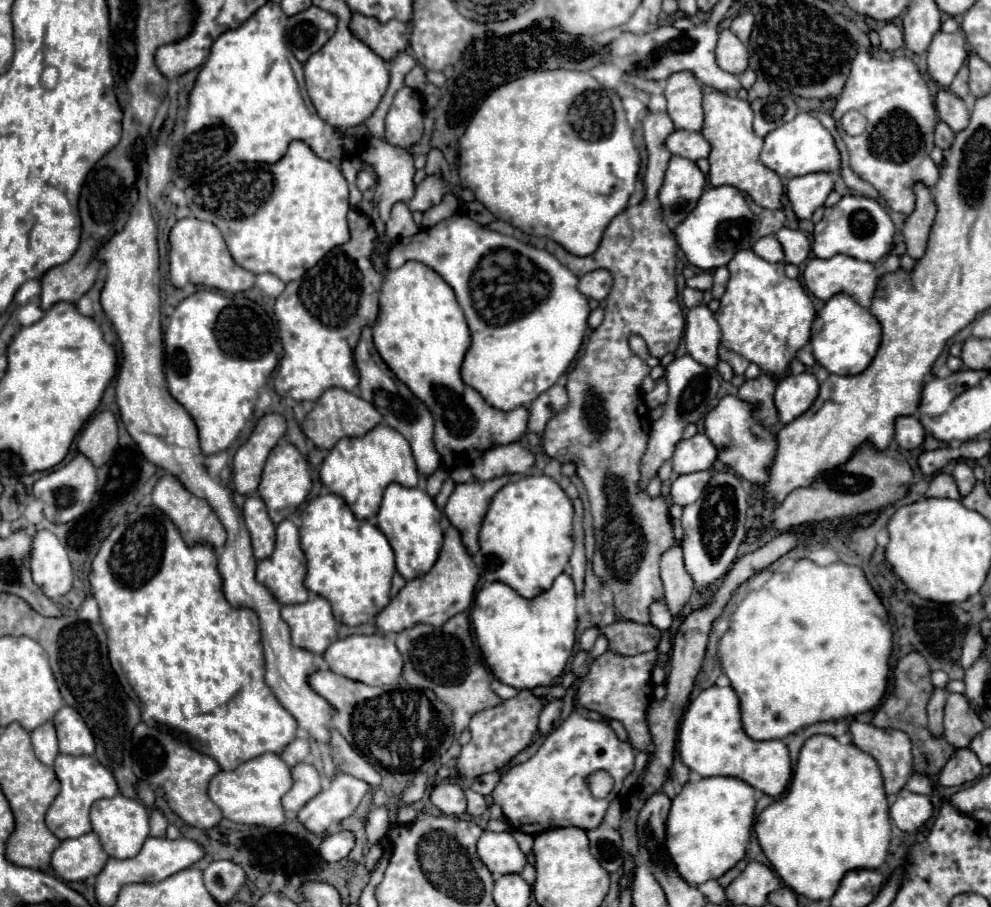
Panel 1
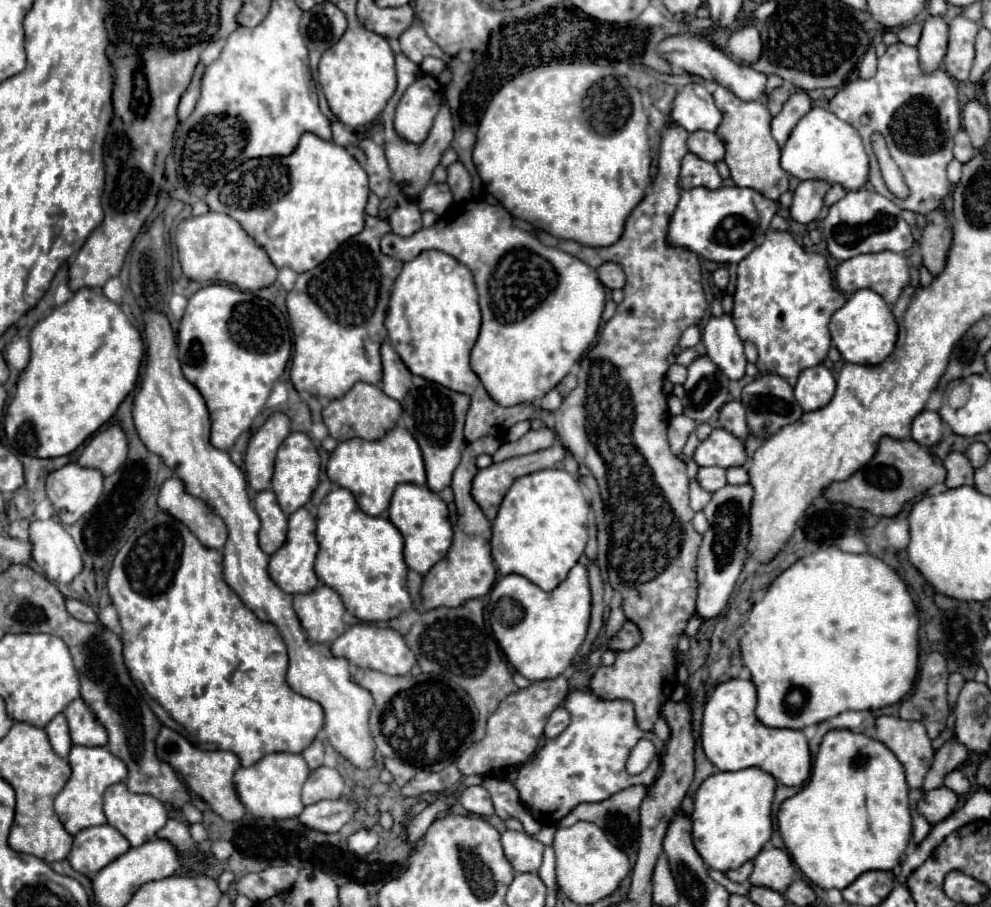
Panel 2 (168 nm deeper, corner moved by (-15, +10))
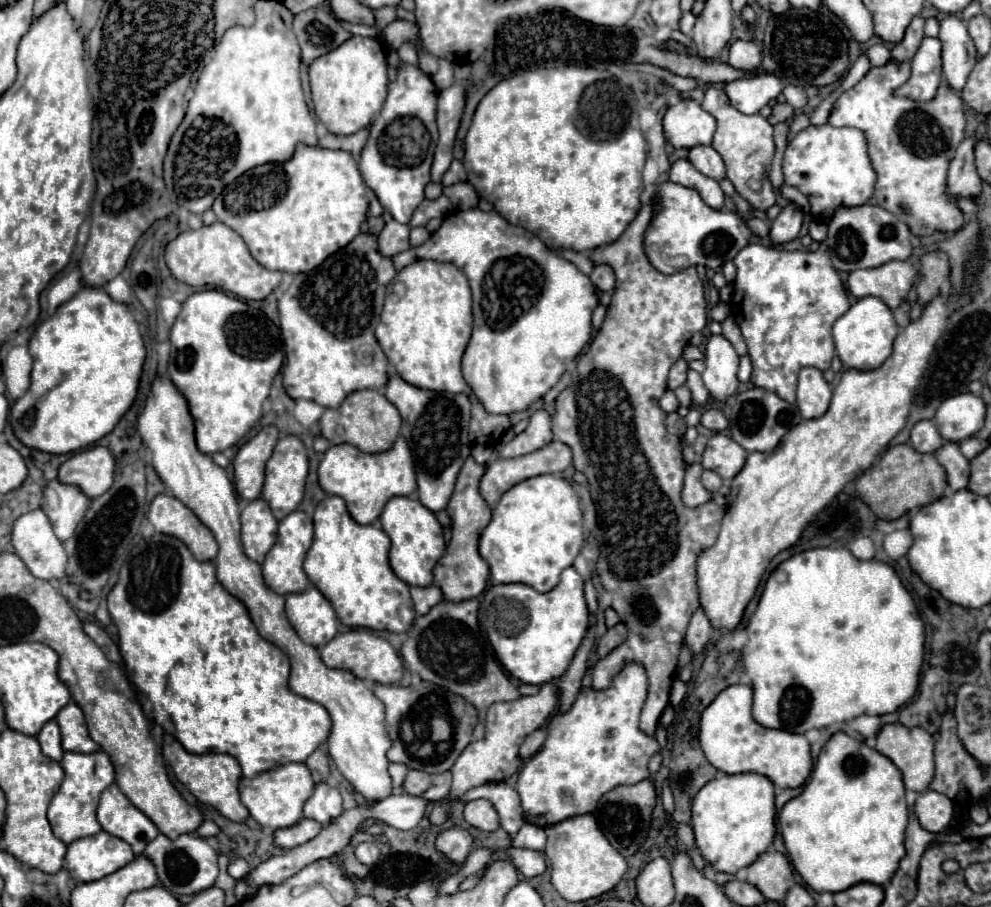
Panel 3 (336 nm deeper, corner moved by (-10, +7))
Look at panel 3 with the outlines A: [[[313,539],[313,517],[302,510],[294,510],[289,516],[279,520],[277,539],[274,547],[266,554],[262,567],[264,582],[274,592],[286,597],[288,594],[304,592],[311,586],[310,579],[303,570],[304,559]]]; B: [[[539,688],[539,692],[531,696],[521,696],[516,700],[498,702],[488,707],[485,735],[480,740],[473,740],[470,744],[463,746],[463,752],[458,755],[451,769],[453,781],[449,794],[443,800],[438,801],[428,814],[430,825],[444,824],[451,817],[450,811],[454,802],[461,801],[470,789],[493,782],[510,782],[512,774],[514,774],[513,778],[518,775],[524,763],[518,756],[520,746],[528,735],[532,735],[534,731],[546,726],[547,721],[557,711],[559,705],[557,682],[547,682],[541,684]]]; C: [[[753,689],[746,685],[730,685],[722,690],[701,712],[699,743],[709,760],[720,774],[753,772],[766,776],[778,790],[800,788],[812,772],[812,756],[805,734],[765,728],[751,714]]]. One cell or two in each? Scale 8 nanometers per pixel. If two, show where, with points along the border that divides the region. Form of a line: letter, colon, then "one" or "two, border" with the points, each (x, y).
A: one
B: one
C: one

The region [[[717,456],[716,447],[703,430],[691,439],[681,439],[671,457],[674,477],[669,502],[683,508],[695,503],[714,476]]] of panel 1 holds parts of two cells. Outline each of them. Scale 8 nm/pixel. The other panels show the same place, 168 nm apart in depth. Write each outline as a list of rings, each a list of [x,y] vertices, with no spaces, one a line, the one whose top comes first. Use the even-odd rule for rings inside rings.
[[[698,430],[691,439],[681,439],[676,444],[673,461],[674,476],[694,473],[697,471],[714,469],[717,465],[717,450],[705,435],[703,430]]]
[[[711,469],[672,477],[669,502],[683,508],[692,505],[703,494],[714,472]]]

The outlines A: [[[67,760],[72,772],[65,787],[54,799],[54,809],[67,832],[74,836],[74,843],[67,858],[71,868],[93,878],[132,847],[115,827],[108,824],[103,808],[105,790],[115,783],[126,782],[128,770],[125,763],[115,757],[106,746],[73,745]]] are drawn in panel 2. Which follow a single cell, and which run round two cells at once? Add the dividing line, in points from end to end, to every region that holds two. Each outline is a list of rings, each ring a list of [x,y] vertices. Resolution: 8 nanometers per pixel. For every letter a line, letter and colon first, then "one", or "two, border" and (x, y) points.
A: two, border (107, 824), (87, 826), (79, 830), (74, 836)

